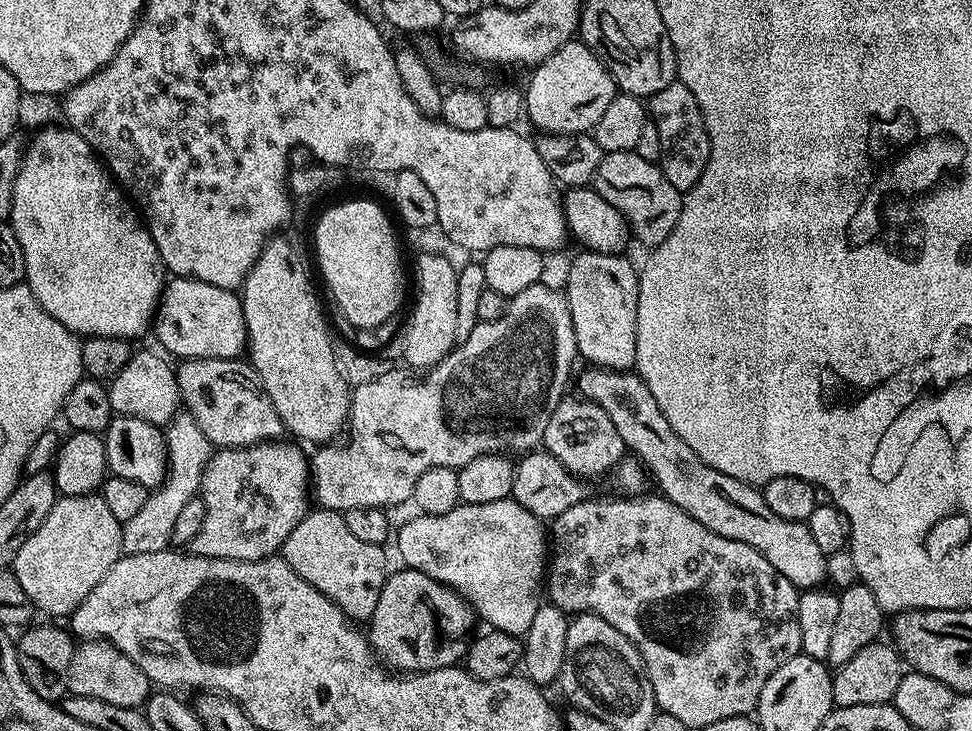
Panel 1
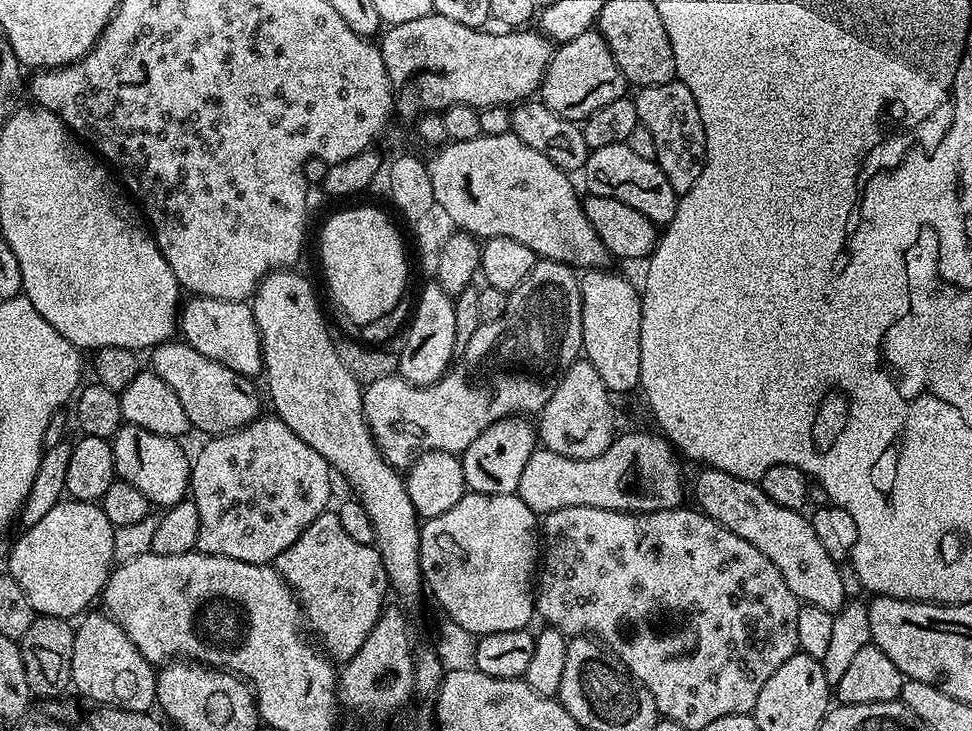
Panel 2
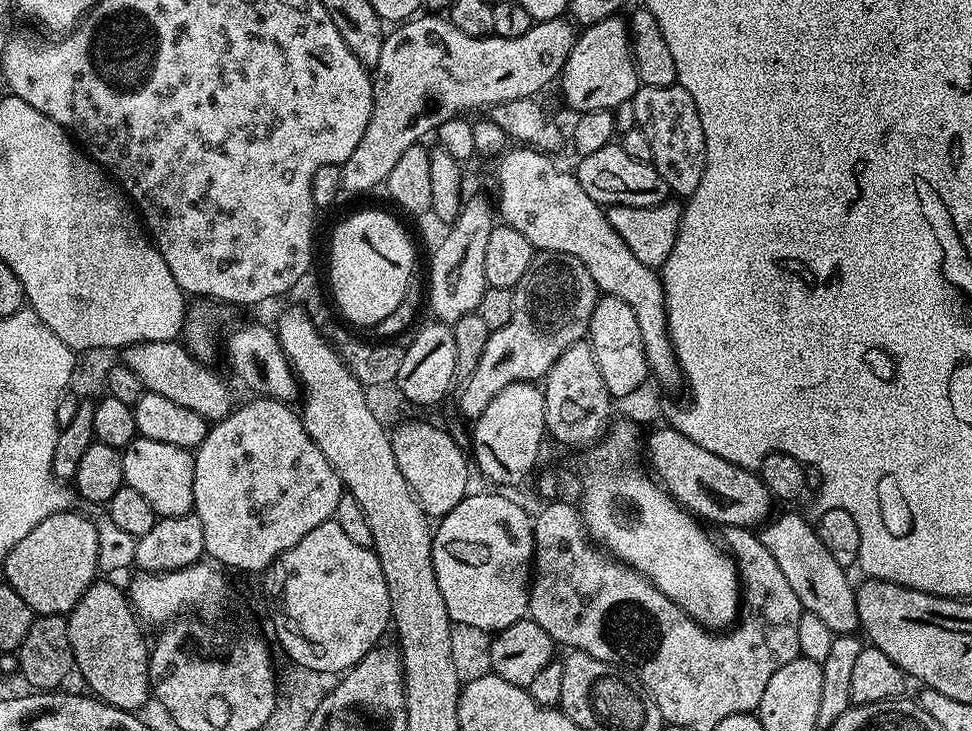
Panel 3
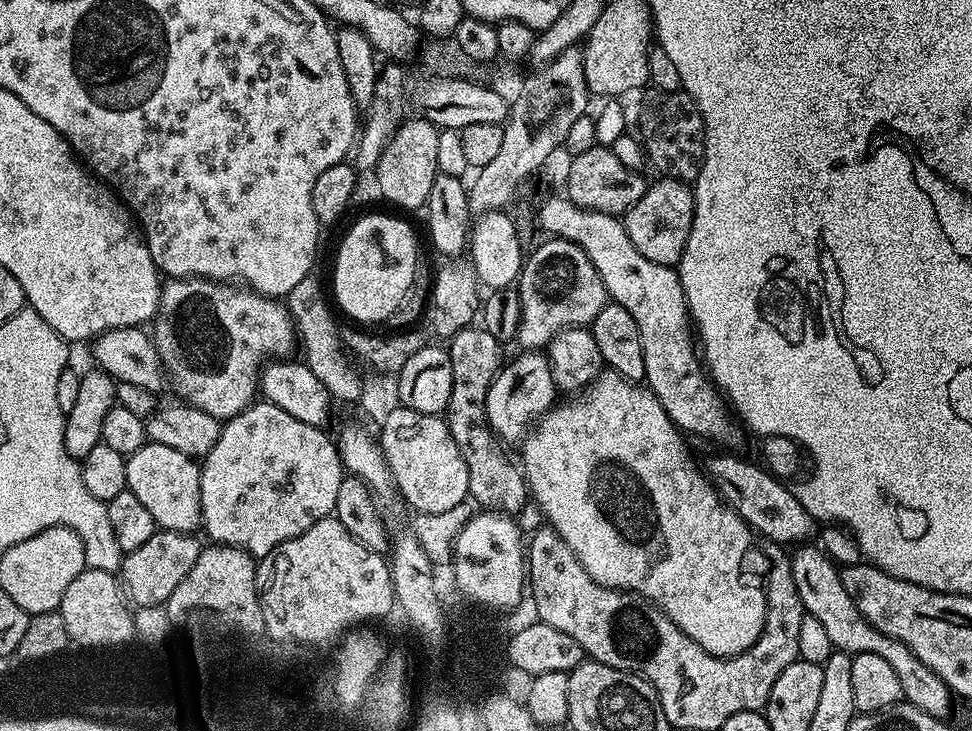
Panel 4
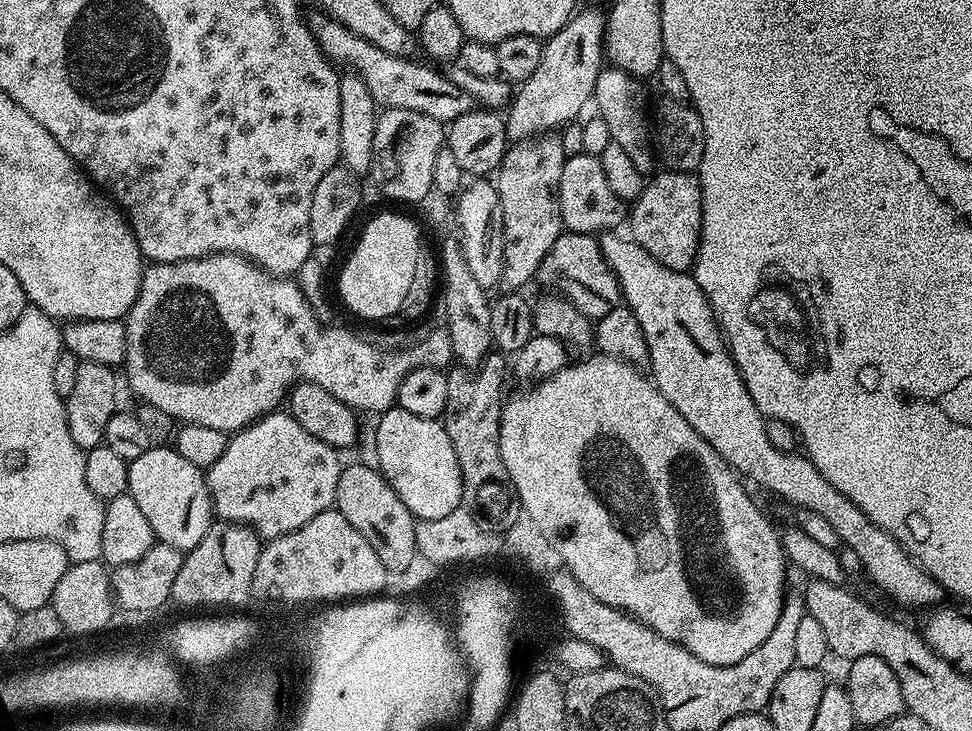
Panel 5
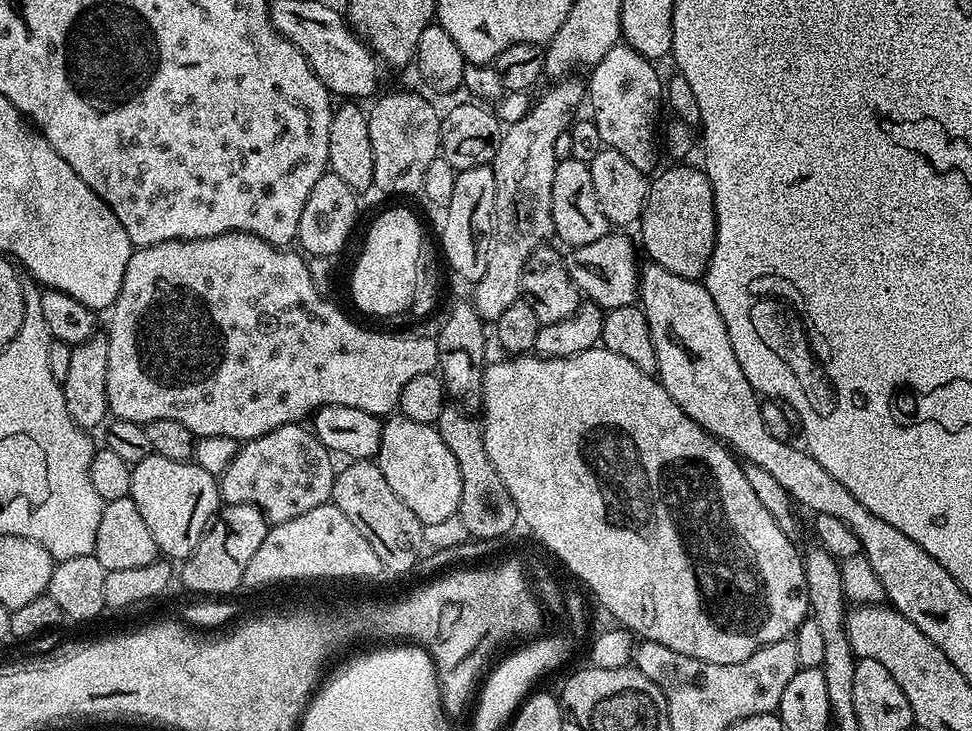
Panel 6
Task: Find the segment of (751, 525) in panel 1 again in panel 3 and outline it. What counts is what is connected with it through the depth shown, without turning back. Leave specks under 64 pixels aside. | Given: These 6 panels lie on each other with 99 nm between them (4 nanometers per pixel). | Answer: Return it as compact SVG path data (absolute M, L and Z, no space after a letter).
M784 512L778 516L769 519L759 529L758 535L762 546L774 554L774 562L778 562L778 570L782 570L794 594L798 594L798 602L805 612L818 614L833 634L855 633L860 628L860 619L856 588L848 581L849 573L838 566L834 558L830 558L826 546L822 546L822 538L818 538L815 527L809 521L807 524L796 512Z

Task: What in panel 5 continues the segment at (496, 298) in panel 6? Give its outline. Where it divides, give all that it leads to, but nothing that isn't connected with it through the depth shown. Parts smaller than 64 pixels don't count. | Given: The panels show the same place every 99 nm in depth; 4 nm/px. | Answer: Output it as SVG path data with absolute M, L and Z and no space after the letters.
M541 134L535 138L513 143L504 154L504 160L494 176L504 223L504 269L499 282L501 289L524 290L528 283L533 283L542 258L546 258L550 246L554 246L554 242L564 228L564 219L560 217L558 182L562 178L562 166L565 159L559 135L556 134Z

